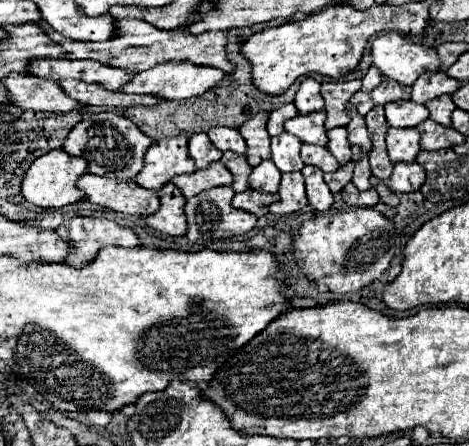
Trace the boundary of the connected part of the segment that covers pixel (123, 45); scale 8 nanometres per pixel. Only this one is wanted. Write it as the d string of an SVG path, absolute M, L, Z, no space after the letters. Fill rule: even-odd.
M118 19L114 21L114 37L102 43L90 43L90 41L70 41L64 35L56 33L46 21L38 21L38 25L44 29L46 35L54 43L60 43L64 47L64 53L68 59L92 59L98 63L106 63L108 67L120 67L128 73L142 73L158 63L168 61L190 61L194 65L204 67L216 67L220 71L232 71L228 59L226 59L226 31L206 31L202 35L186 35L178 29L162 31L156 27L150 27L148 23L140 19Z

